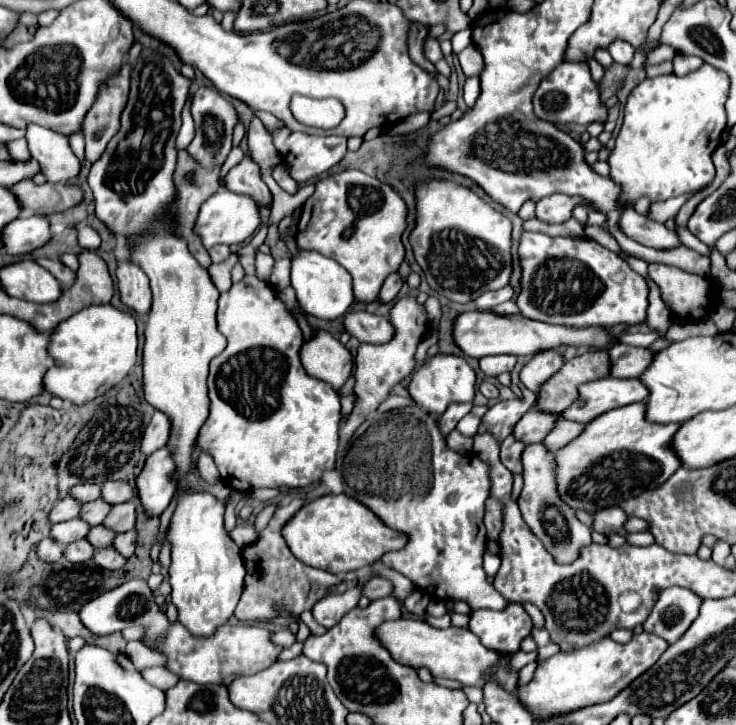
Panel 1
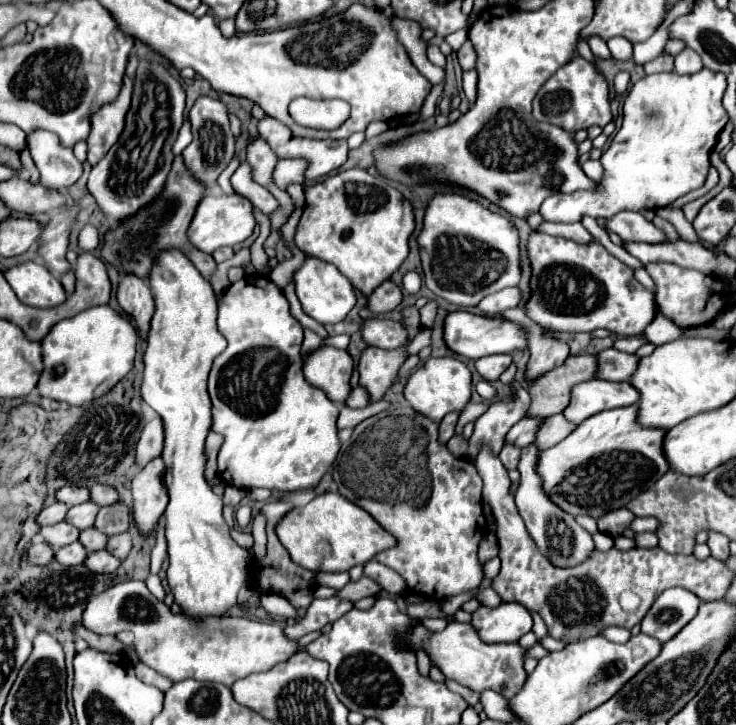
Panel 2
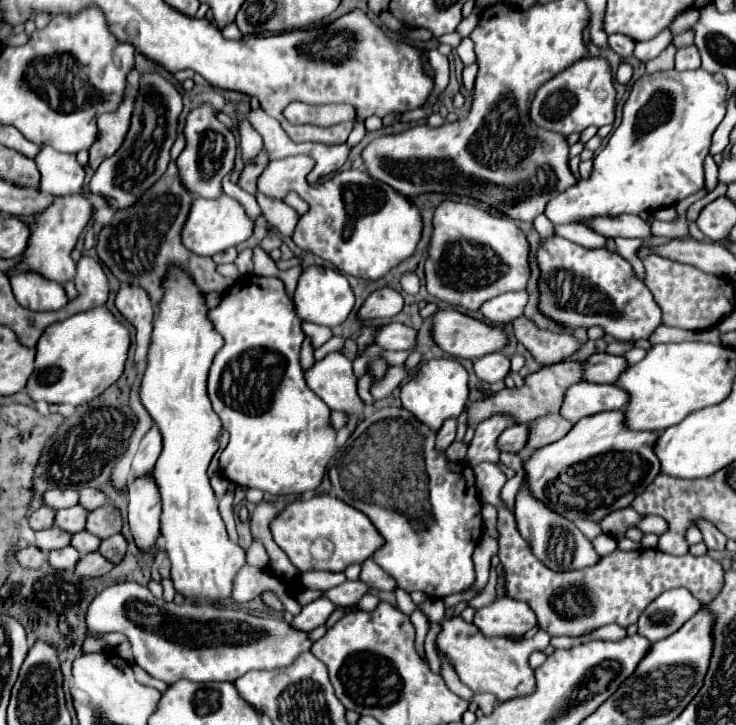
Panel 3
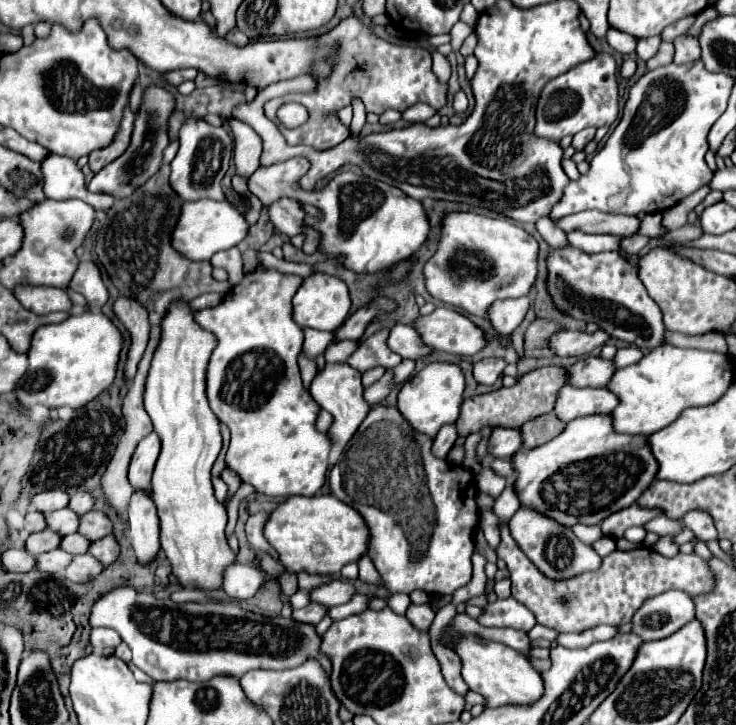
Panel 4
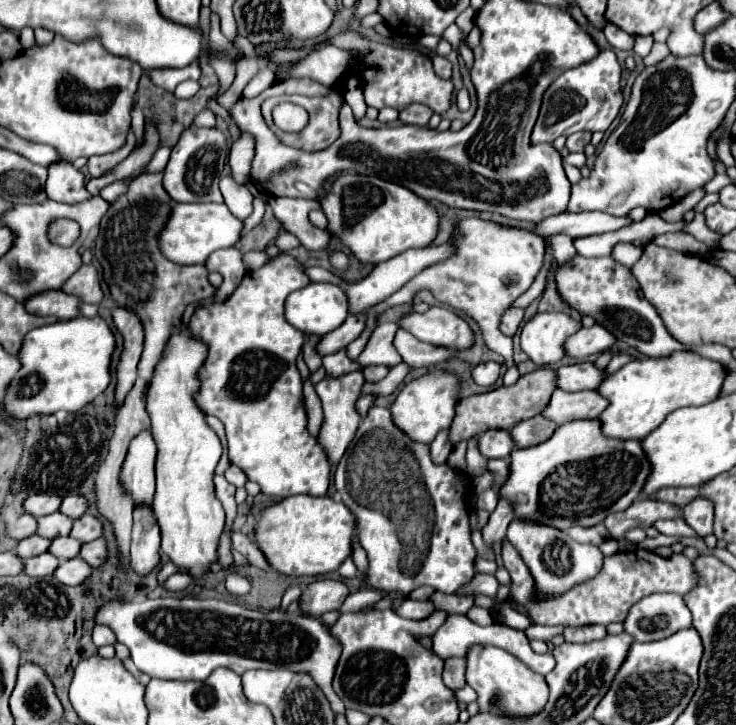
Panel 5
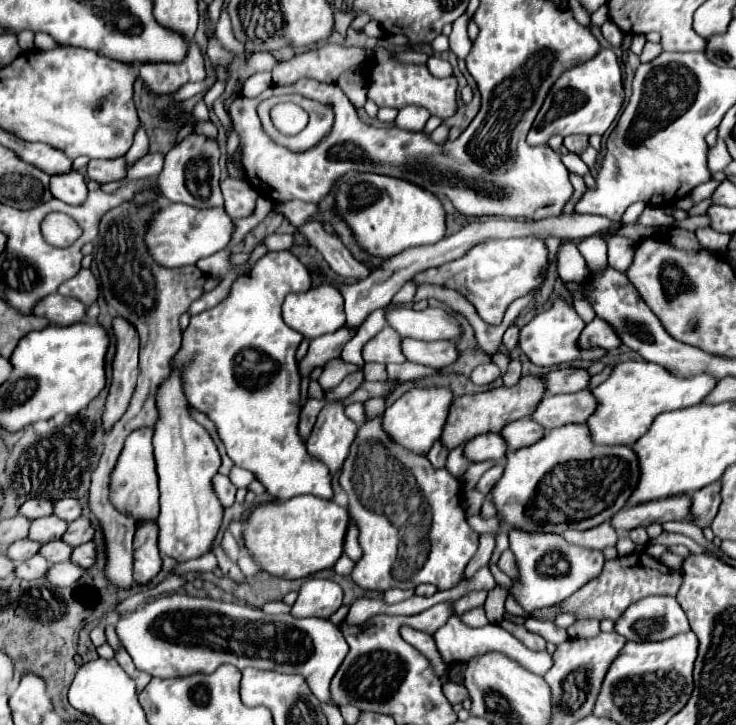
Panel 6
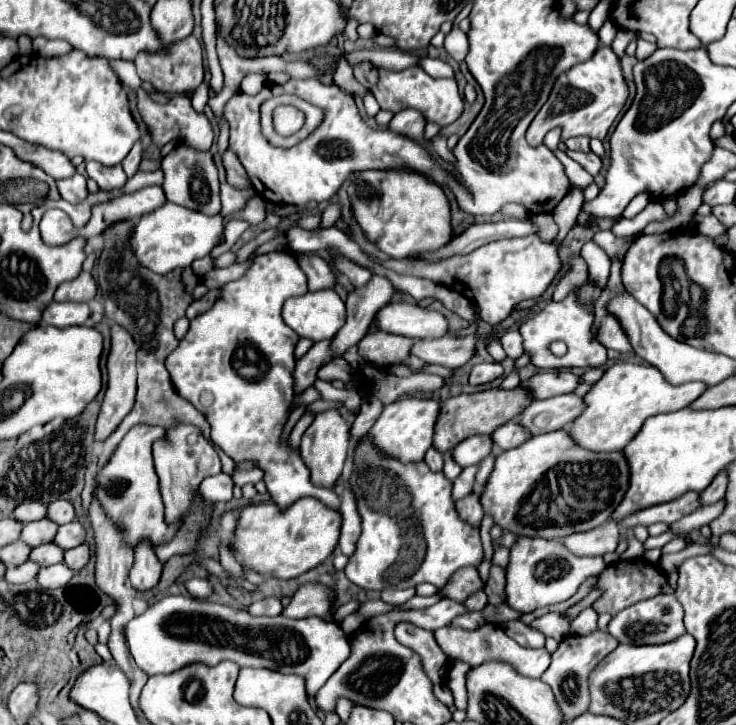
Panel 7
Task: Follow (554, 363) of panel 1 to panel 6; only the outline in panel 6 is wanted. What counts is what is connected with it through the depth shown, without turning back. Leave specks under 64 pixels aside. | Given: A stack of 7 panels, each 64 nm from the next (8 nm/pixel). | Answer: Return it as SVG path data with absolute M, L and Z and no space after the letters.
M598 316L584 328L584 336L580 338L580 344L588 346L600 346L604 350L612 350L612 348L620 348L622 340L616 334L616 330L606 322L600 320Z

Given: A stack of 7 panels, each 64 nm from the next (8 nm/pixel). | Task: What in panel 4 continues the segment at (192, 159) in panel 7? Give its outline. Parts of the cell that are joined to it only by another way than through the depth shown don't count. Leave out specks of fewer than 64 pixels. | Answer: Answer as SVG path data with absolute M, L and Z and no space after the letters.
M190 118L180 128L180 148L170 168L170 186L182 200L224 200L222 176L226 174L232 160L232 144L234 140L224 128L216 128L206 124L202 118Z

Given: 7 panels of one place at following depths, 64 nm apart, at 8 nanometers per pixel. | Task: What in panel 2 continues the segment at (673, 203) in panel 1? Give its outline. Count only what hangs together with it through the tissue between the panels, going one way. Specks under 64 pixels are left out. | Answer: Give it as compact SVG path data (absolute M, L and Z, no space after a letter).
M710 166L707 179L702 188L698 188L696 192L690 192L688 196L684 196L684 200L676 200L676 204L672 204L672 206L676 206L676 208L682 208L682 206L684 206L684 204L688 204L690 200L696 200L696 198L700 198L700 196L708 193L718 183L718 180L718 171L713 166Z

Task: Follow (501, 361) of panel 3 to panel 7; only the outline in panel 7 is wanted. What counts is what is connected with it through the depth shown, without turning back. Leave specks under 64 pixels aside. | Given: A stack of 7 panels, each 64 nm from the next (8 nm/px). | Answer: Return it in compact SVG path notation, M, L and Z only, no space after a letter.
M498 362L492 364L478 364L472 368L470 372L470 384L478 386L478 384L486 384L492 382L494 378L500 378L504 374L504 368Z

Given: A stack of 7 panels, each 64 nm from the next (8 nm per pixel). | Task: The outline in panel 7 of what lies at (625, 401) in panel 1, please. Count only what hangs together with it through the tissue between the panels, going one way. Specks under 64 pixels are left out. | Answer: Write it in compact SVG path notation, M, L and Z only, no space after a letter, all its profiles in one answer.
M574 394L536 400L522 410L522 414L518 416L518 424L526 428L532 436L538 436L564 428L582 412L582 408L584 408L582 398Z

